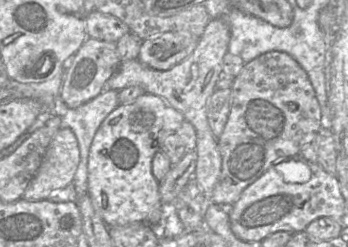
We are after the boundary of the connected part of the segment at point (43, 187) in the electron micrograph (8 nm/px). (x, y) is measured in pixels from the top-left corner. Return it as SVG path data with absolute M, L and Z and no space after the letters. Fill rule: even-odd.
M69 128L60 129L22 199L31 202L47 200L52 191L72 185L79 163L80 150L75 134Z

